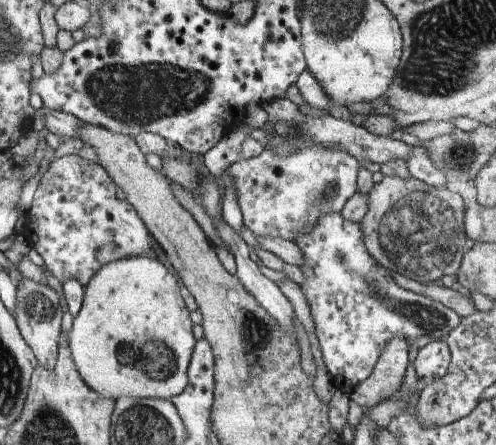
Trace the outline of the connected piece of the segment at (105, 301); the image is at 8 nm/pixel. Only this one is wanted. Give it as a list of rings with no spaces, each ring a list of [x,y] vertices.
[[[127,257],[107,263],[84,286],[84,303],[68,334],[69,348],[85,384],[102,397],[172,400],[188,387],[192,350],[197,343],[192,336],[190,312],[186,310],[178,276],[170,268],[175,268],[174,264],[162,264],[156,258]]]

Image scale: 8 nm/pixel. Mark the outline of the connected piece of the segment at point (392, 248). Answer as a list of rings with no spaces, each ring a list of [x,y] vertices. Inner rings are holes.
[[[384,177],[382,182],[374,184],[370,190],[367,212],[360,222],[366,251],[384,269],[402,274],[421,284],[440,283],[442,276],[453,278],[465,256],[465,202],[460,194],[451,192],[446,187],[432,187],[413,177]]]

